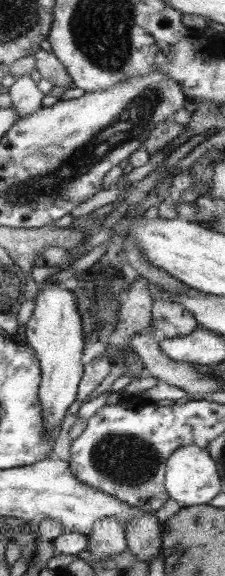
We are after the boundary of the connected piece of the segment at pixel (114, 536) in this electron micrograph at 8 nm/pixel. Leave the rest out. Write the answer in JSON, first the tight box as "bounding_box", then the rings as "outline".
{"bounding_box":[88,517,128,559],"outline":[[[105,517],[93,523],[88,536],[89,550],[95,559],[105,559],[128,550],[125,529],[117,517]]]}

